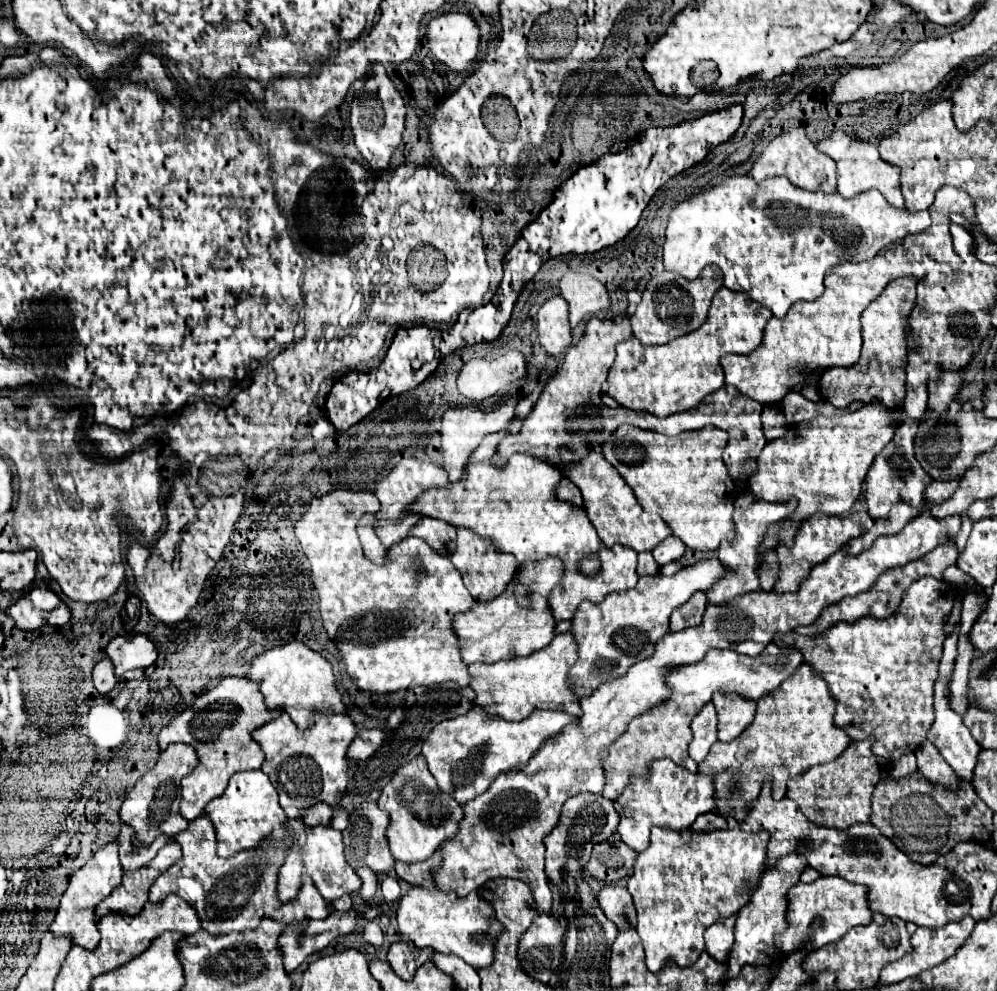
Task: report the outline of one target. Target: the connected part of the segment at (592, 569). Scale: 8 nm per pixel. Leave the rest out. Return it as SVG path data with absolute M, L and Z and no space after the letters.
M590 555L590 557L584 557L584 559L580 559L580 563L578 563L578 569L580 569L584 575L594 575L594 573L600 569L596 555Z

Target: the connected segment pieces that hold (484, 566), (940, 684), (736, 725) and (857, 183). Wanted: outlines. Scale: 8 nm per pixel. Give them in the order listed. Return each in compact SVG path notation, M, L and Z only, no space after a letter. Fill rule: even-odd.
M466 527L458 529L458 545L456 551L450 555L450 561L460 569L464 577L464 585L476 601L490 601L494 585L508 585L518 569L516 557L512 557L510 553L500 553L490 539L480 537Z
M956 623L952 627L952 631L948 633L946 641L944 641L944 655L940 659L938 665L938 679L934 683L934 709L936 709L936 721L932 723L930 731L928 731L928 741L940 751L940 755L946 759L946 763L968 783L974 781L974 767L976 767L976 759L980 753L980 745L974 741L974 737L970 735L968 727L964 727L962 717L950 707L948 703L948 689L950 689L950 679L954 675L954 663L958 657L958 639L960 639L960 623Z
M722 691L712 697L712 703L718 711L718 739L732 741L736 739L752 721L756 705L748 703L744 697L728 697Z
M836 131L828 139L818 143L818 151L830 155L836 165L838 165L838 193L844 197L854 197L862 191L878 189L884 199L894 207L894 209L904 209L904 199L900 193L900 167L884 161L878 153L878 147L872 143L864 143L858 139L850 139L846 133Z

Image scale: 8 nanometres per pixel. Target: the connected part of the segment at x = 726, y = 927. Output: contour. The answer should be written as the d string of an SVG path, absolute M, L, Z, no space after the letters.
M734 915L714 923L712 927L708 927L708 931L704 933L706 939L706 951L720 963L726 963L734 945Z

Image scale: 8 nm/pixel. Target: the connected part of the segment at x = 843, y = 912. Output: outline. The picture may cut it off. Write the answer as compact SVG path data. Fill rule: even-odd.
M820 877L808 885L798 883L790 891L790 905L788 905L788 921L792 923L792 927L788 927L788 931L784 931L784 935L776 937L778 939L776 945L780 947L780 951L784 955L788 955L788 951L792 951L792 947L800 947L800 943L804 943L808 923L812 923L812 919L816 915L824 915L824 927L820 931L816 931L812 949L834 943L836 939L844 937L856 925L872 923L874 913L870 909L870 901L868 901L868 889L862 885L844 881L840 877Z

